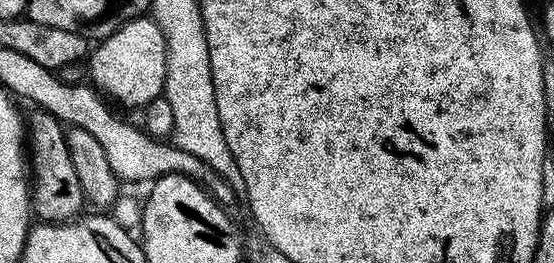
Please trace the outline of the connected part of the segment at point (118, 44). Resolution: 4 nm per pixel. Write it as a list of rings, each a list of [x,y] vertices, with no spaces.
[[[138,17],[117,28],[112,35],[100,40],[88,56],[92,86],[98,92],[110,95],[125,107],[144,109],[155,99],[162,98],[167,73],[167,45],[163,29],[156,18]]]

